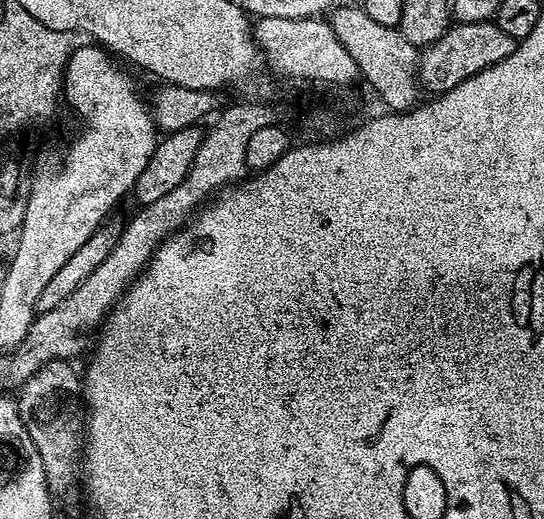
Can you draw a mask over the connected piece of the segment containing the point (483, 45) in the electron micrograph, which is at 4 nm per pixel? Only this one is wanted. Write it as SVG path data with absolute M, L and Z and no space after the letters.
M489 20L484 22L468 22L467 24L451 23L450 29L441 38L429 44L427 48L421 49L418 58L419 85L425 91L427 88L430 94L441 94L452 90L456 86L460 86L460 82L480 74L480 70L484 70L488 66L496 66L496 62L508 58L508 54L512 54L516 50L517 45L518 41L512 38L512 34L504 34L504 30L500 30L498 24Z

